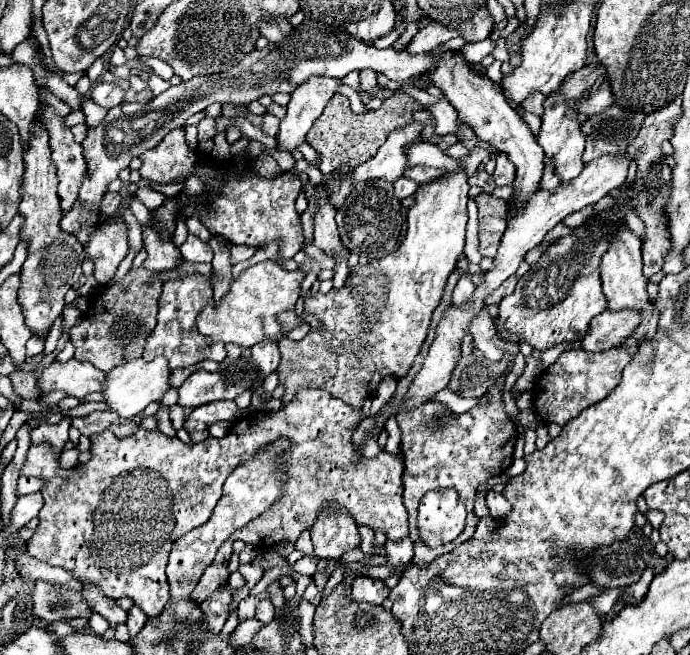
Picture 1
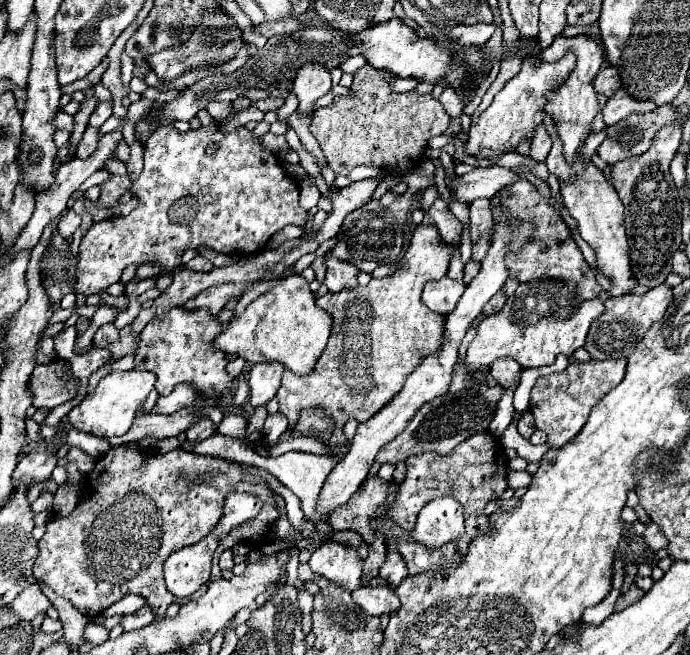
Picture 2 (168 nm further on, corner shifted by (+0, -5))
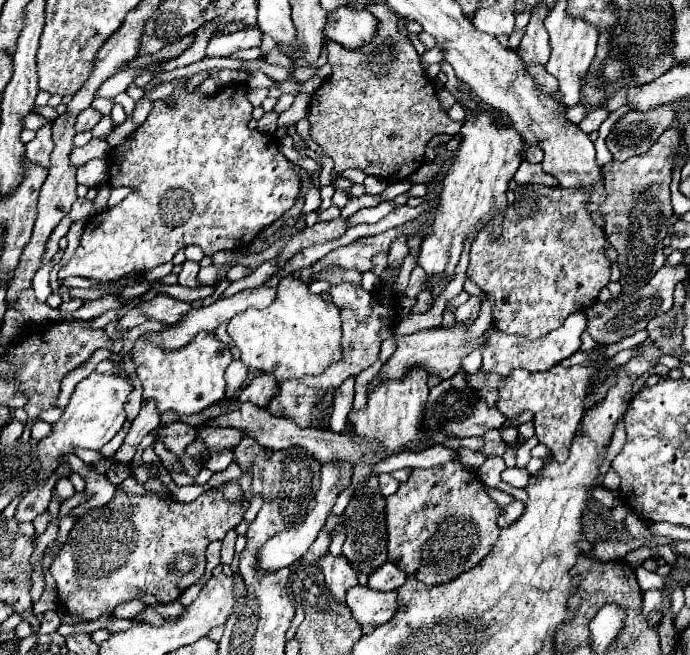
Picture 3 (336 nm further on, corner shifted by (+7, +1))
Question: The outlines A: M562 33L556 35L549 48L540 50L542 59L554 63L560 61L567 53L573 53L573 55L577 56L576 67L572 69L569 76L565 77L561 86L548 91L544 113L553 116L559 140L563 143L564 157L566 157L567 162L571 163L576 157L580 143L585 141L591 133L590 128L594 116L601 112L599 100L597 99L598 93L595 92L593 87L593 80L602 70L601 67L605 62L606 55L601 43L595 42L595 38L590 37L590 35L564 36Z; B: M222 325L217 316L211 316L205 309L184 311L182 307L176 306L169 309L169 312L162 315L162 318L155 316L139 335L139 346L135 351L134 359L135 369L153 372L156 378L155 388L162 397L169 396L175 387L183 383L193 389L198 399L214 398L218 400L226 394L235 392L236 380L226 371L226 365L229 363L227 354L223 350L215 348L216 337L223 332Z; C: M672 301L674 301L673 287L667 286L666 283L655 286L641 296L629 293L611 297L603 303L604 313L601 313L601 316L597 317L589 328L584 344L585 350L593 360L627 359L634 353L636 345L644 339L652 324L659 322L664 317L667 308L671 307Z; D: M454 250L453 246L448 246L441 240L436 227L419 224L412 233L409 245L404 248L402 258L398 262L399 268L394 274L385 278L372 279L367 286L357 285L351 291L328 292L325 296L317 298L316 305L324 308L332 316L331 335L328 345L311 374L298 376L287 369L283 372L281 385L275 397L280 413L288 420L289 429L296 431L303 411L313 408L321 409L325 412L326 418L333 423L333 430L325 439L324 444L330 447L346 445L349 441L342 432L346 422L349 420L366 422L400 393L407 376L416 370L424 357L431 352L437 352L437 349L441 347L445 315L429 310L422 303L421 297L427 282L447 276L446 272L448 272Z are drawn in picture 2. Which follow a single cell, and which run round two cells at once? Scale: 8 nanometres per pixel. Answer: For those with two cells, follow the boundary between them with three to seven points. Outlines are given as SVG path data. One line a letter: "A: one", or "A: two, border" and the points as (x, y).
A: one
B: one
C: one
D: one

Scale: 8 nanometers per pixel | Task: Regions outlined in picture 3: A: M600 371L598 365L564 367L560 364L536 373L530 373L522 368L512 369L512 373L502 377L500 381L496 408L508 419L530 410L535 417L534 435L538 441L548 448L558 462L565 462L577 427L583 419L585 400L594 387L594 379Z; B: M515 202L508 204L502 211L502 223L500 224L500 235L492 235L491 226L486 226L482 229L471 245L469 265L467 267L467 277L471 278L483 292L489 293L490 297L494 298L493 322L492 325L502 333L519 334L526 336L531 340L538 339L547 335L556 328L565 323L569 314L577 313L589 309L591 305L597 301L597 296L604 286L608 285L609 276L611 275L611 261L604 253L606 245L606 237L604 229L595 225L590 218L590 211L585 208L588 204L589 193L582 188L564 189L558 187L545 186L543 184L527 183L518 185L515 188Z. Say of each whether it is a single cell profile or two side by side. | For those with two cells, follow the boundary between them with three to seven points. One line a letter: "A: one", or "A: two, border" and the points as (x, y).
A: one
B: one

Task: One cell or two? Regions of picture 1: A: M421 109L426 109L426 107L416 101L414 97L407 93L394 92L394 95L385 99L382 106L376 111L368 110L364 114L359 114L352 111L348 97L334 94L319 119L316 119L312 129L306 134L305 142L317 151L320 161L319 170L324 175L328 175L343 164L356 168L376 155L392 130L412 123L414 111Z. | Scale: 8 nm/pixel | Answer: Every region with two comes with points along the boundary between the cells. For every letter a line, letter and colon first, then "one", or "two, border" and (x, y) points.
A: one

